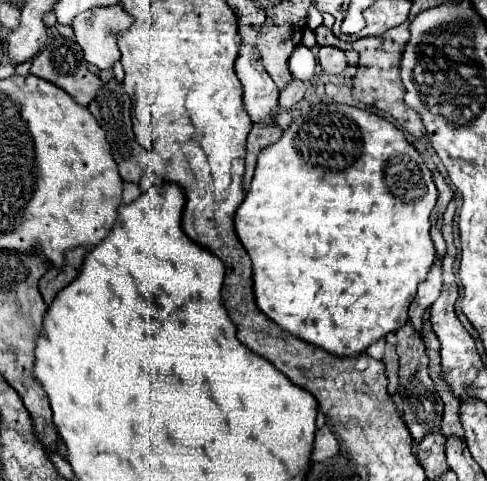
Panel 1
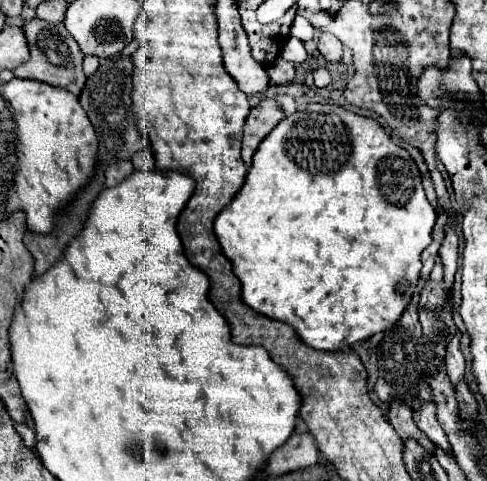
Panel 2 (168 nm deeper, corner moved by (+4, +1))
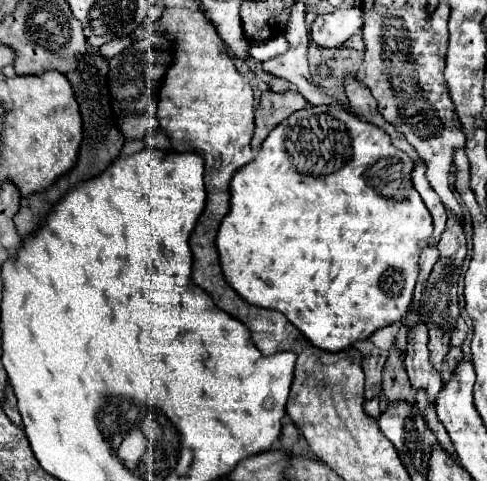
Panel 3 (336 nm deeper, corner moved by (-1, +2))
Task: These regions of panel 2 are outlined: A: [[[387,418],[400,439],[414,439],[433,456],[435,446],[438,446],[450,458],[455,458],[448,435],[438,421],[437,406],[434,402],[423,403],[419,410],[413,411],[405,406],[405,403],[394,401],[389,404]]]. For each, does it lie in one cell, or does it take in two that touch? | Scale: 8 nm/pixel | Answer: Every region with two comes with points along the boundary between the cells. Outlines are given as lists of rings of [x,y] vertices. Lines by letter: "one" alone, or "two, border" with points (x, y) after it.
A: two, border (414, 411), (412, 415), (415, 425), (434, 446)

